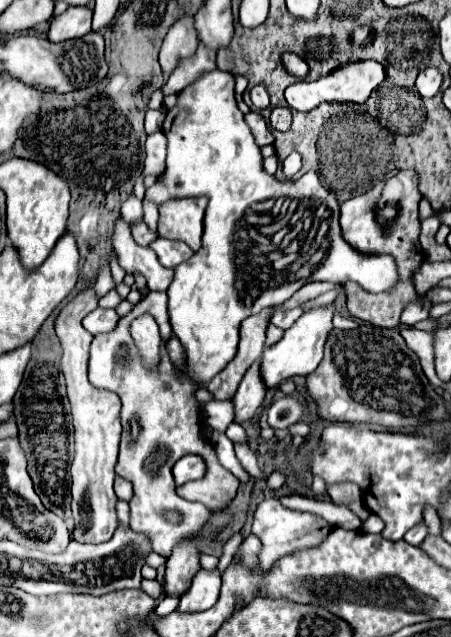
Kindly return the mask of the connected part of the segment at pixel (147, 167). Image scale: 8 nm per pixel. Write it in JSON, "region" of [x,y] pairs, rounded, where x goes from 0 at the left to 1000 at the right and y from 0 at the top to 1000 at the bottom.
{"region":[[[341,207],[324,217],[324,254],[319,254],[319,273],[359,276],[368,267],[368,214],[359,207]]]}

